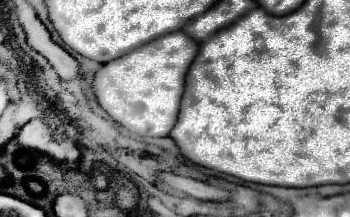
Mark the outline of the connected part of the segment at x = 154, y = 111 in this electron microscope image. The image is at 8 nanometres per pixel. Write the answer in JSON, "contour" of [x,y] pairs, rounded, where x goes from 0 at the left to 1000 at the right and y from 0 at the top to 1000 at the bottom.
{"contour":[[[494,147],[294,295],[266,378],[283,479],[329,562],[391,627],[483,627],[506,562],[529,341],[563,258],[563,212],[529,147]]]}

